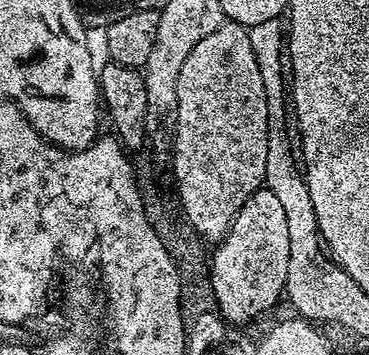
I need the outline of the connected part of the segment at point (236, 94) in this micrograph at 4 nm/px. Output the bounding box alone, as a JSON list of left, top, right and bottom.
[172,19,268,242]

